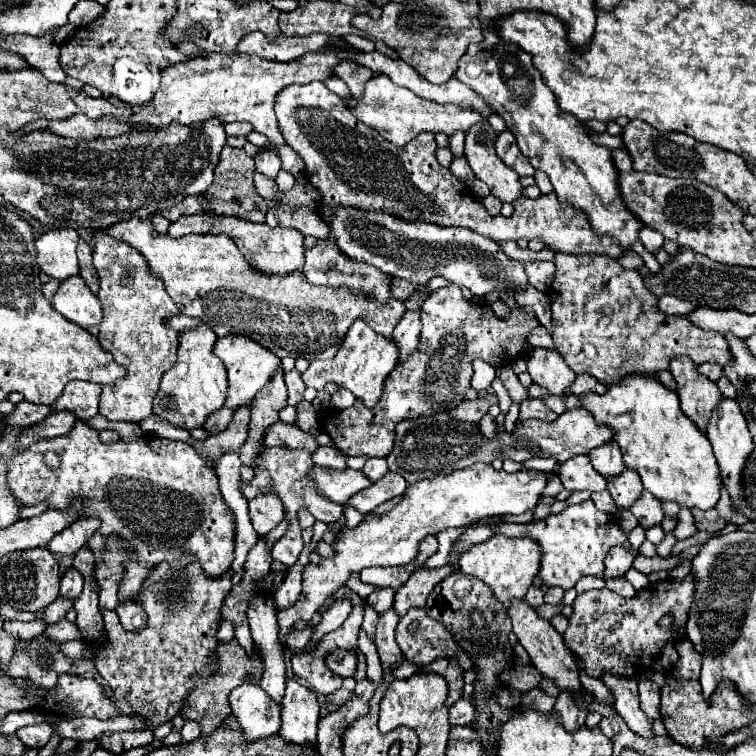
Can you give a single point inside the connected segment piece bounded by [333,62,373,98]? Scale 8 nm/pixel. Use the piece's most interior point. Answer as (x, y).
(355, 76)

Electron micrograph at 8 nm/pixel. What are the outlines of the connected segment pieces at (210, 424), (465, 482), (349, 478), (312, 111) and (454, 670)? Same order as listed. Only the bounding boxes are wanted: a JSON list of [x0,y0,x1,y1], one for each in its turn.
[[201,408,233,434],[277,462,547,640],[313,466,371,504],[275,82,625,258],[423,658,463,706]]

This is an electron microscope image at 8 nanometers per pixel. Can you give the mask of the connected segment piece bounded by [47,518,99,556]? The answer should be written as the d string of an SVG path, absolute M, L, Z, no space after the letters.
M81 518L75 524L71 524L69 528L65 528L63 532L59 532L51 542L49 542L49 550L55 554L65 554L65 556L75 556L77 550L81 546L85 546L85 542L89 540L89 534L93 534L97 530L99 522L97 518Z

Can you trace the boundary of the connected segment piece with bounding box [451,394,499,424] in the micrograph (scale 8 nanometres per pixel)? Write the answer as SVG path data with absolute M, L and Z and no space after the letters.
M485 394L485 396L479 396L475 400L463 400L457 408L451 410L451 416L455 420L463 420L463 422L479 422L481 416L493 406L497 404L497 396L495 394Z

